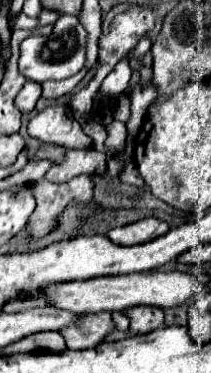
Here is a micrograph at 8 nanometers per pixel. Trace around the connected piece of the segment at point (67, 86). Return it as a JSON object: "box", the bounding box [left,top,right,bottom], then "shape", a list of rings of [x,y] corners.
{"box":[42,74,84,100],"shape":[[[76,74],[76,76],[68,78],[68,80],[62,80],[62,82],[44,82],[42,84],[44,86],[42,96],[48,98],[48,100],[58,100],[58,98],[66,96],[68,92],[72,92],[82,78],[84,78],[84,74]]]}

